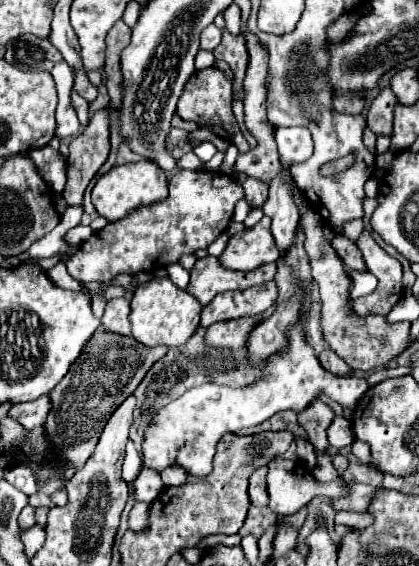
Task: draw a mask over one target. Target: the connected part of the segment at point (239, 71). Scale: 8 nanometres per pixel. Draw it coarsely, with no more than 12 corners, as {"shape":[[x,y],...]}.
{"shape":[[224,29],[214,49],[216,60],[230,65],[236,75],[234,95],[244,97],[242,79],[248,67],[244,35]]}

